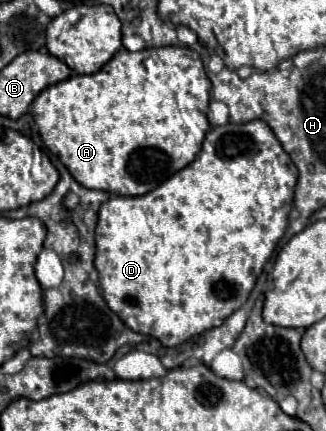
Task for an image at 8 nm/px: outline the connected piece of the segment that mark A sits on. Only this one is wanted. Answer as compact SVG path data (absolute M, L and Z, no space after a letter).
M161 46L159 50L147 48L147 50L141 50L141 52L129 52L129 50L121 48L99 72L95 72L95 74L73 74L67 80L45 88L45 92L41 92L33 100L31 114L35 118L35 124L39 126L39 134L41 134L43 144L69 168L71 176L81 186L93 188L93 190L105 190L105 192L113 192L113 194L121 194L121 196L141 196L141 194L151 192L153 188L157 188L167 178L171 178L175 172L179 172L181 168L185 168L187 164L191 164L195 160L195 156L201 150L201 142L203 142L203 138L209 130L209 122L207 122L209 100L211 100L211 82L205 74L203 62L201 62L201 58L195 50L191 50L187 46Z

